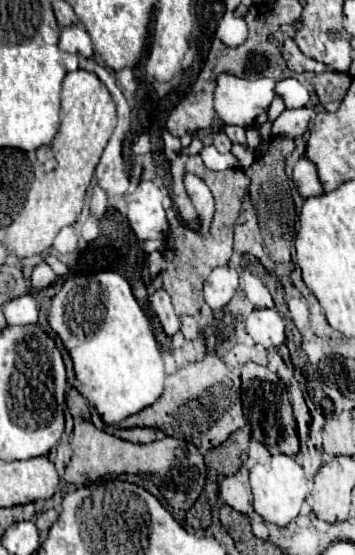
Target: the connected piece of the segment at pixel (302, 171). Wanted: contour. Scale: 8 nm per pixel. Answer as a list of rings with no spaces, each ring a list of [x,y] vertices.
[[[306,156],[296,162],[292,180],[294,180],[294,184],[296,184],[296,188],[298,188],[302,198],[308,198],[308,196],[314,196],[314,194],[322,192],[322,184],[318,180],[316,164],[310,162]]]

